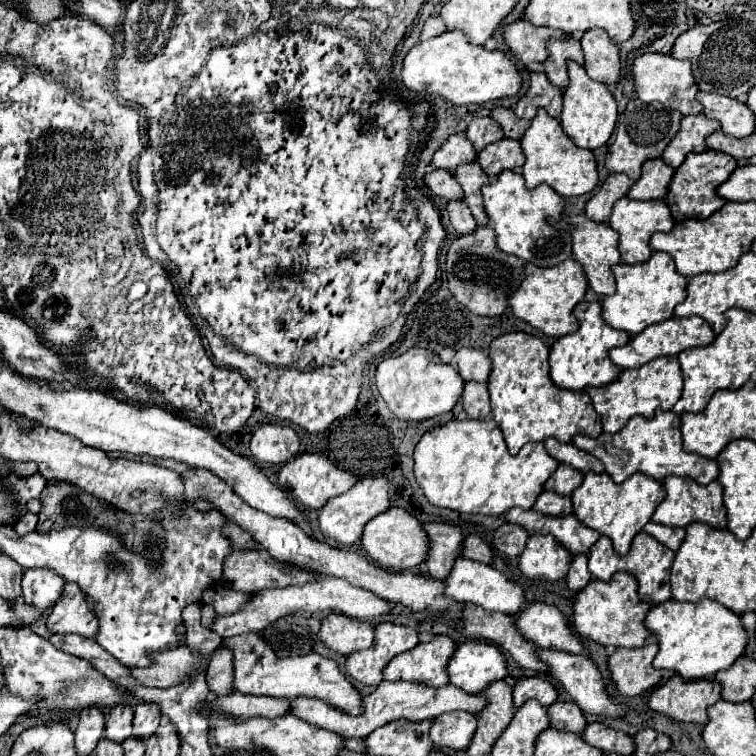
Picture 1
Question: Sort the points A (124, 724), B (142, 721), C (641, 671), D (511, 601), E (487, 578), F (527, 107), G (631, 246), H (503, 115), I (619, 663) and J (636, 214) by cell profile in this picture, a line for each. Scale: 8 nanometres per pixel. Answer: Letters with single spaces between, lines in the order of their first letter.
A
B
C I
D E
F
G J
H

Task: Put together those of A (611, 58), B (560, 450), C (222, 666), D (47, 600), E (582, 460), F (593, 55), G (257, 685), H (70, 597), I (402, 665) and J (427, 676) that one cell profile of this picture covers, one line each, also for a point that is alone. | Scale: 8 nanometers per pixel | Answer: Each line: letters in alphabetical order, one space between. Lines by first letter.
A F
B E
C
D
G
H
I J

